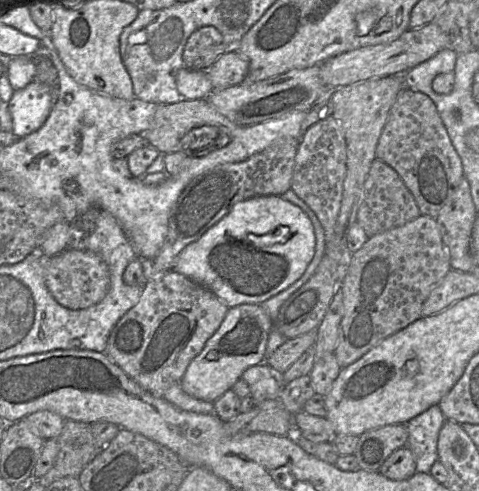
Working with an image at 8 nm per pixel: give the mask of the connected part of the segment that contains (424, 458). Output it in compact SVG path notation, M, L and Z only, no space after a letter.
M434 405L406 424L407 446L414 455L417 472L429 473L433 463L438 460L437 440L445 422L439 406Z

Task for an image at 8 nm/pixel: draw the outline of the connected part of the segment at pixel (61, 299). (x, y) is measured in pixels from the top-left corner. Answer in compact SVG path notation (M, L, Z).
M66 249L53 256L41 256L41 266L46 286L62 306L78 310L100 302L110 287L110 271L104 259L92 252Z

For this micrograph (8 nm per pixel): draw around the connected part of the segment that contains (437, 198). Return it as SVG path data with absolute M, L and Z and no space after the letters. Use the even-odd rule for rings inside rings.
M403 89L392 105L376 147L376 158L391 166L413 195L422 215L437 218L463 176L462 161L433 101L422 92Z

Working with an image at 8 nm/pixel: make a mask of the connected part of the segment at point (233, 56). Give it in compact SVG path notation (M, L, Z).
M236 50L222 54L207 70L214 90L242 84L249 71L248 58Z

